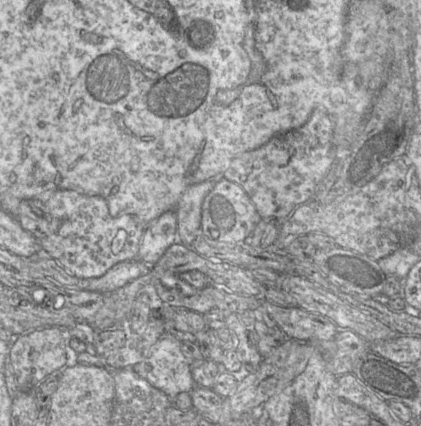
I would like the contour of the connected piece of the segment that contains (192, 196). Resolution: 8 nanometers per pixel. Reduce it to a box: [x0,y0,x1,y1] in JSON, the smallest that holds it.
[176,179,216,246]

